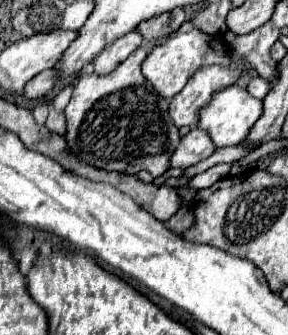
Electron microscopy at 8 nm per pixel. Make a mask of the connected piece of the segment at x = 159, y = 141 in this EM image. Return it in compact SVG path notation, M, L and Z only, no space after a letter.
M166 38L144 42L138 50L132 52L132 56L128 56L118 68L114 68L114 72L102 74L102 76L98 76L98 74L82 76L80 82L74 86L70 104L66 106L64 114L66 114L66 128L68 128L66 142L68 142L70 152L74 152L74 156L78 156L78 160L82 160L94 168L116 170L116 172L124 172L124 174L136 174L140 170L148 170L154 178L158 178L164 172L168 172L170 156L174 154L174 148L178 146L180 134L178 134L178 128L174 126L174 122L170 120L168 100L162 98L140 72L144 58L156 46L160 46L164 40Z

